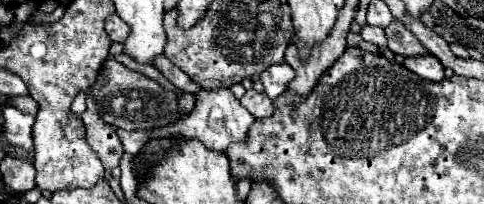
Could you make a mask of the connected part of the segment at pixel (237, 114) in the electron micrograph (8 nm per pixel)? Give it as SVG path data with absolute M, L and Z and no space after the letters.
M220 88L220 90L202 90L198 94L194 110L184 120L158 128L156 134L158 136L184 134L186 138L198 138L202 144L206 144L214 152L226 152L228 144L246 140L246 134L252 124L254 124L254 116L248 110L244 110L244 106L234 98L234 94L228 88Z

